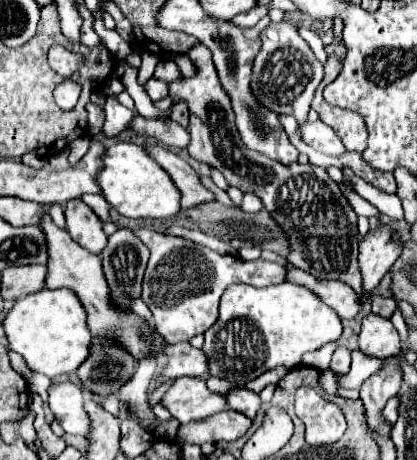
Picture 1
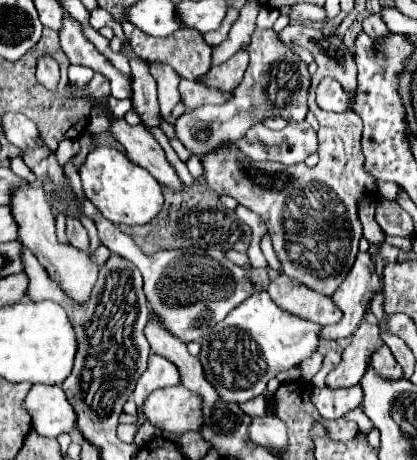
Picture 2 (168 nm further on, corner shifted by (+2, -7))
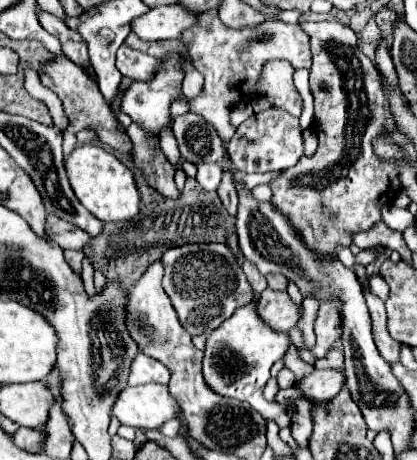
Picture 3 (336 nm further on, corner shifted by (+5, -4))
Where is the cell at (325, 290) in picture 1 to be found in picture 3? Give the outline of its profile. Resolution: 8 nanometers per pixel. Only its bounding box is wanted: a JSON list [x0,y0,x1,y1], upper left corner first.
[258,287,304,331]

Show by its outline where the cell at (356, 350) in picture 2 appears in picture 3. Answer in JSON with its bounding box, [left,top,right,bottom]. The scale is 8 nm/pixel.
[300,367,344,399]

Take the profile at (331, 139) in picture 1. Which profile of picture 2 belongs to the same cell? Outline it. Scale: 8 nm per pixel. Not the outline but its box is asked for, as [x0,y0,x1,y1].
[237,120,317,166]

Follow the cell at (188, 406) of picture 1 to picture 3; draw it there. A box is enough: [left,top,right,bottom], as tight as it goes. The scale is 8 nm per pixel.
[112,383,180,429]

